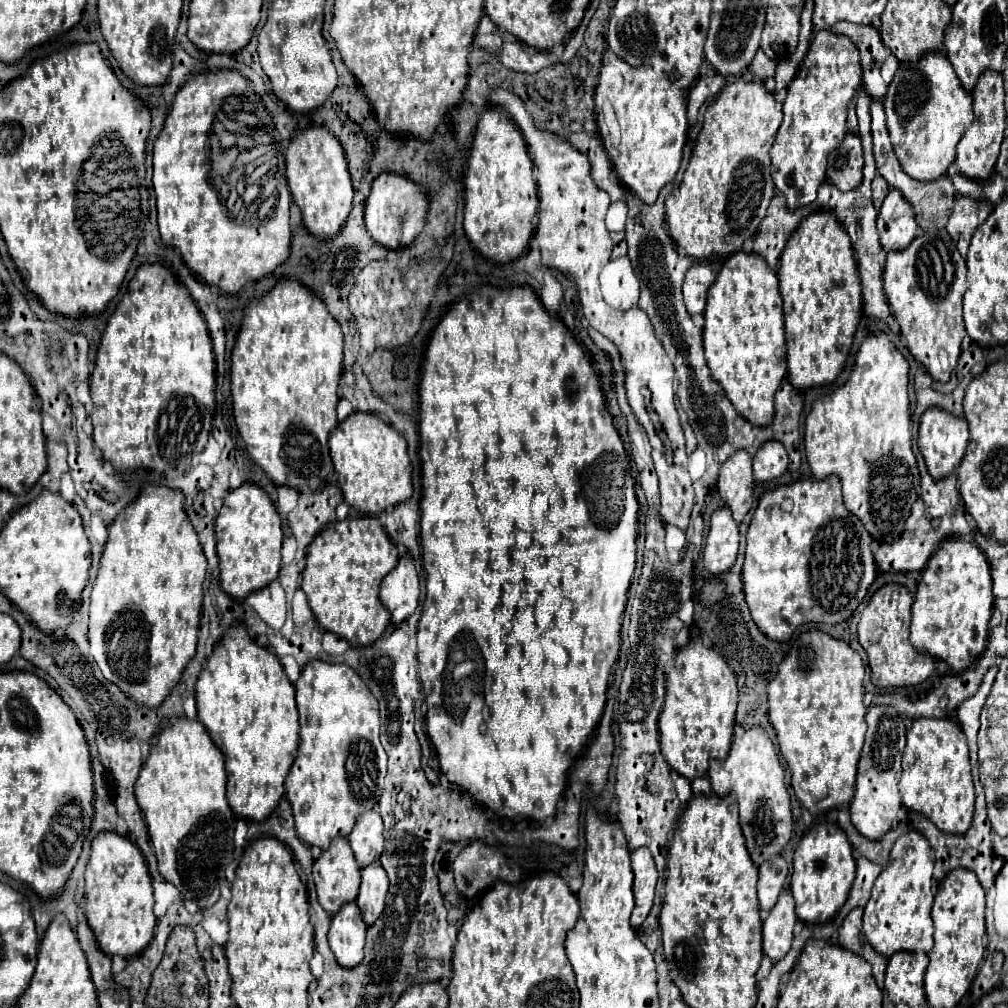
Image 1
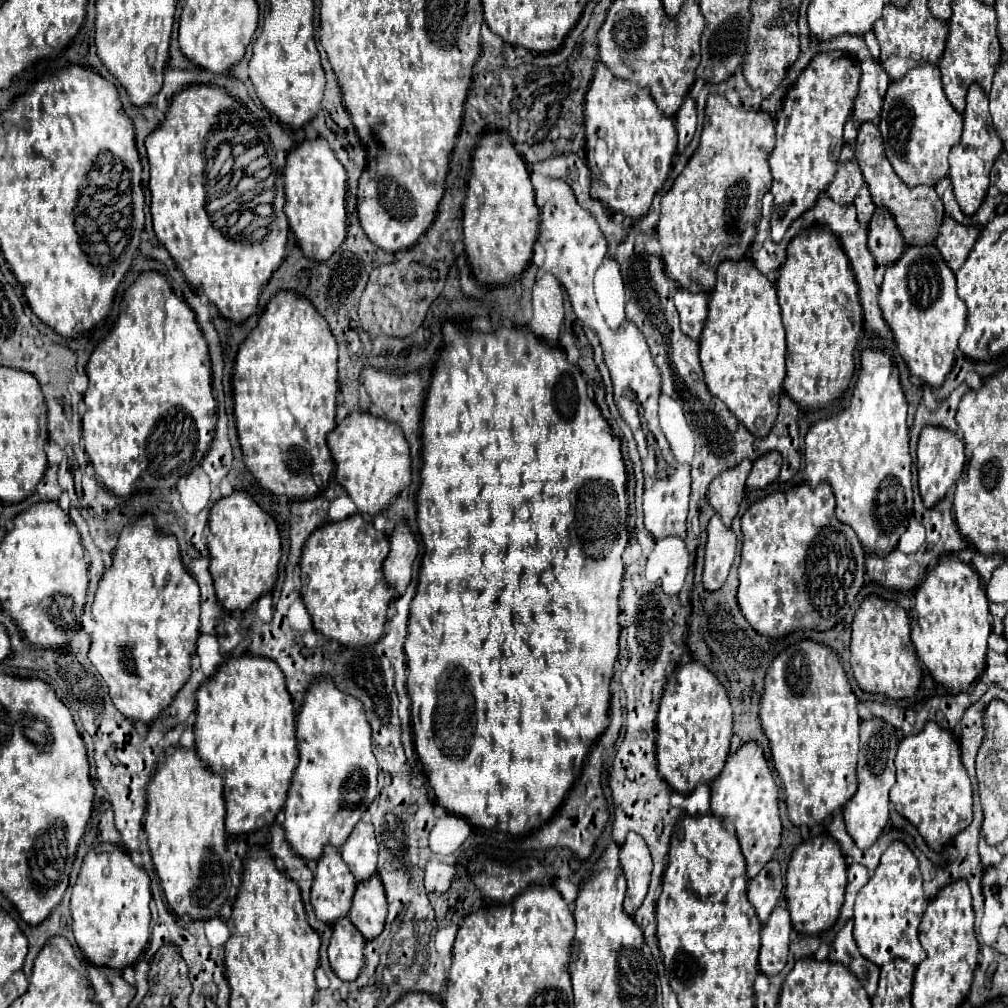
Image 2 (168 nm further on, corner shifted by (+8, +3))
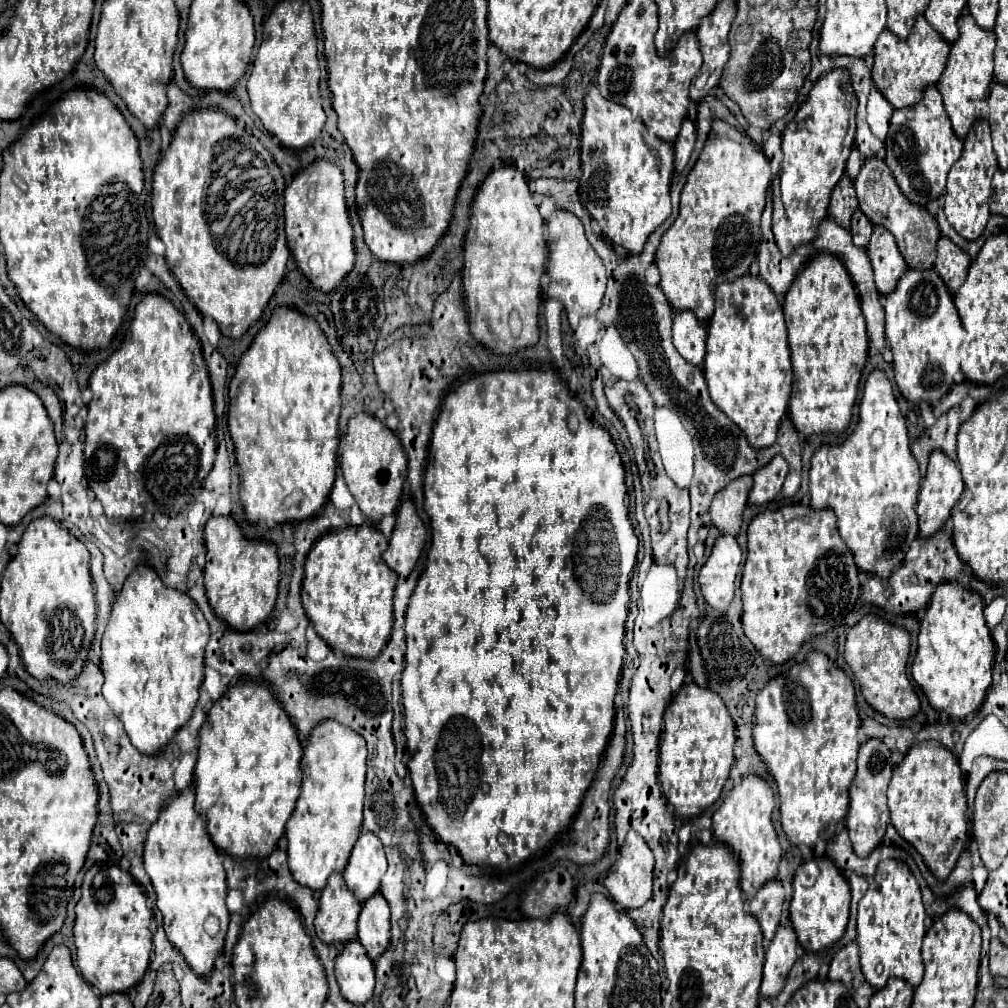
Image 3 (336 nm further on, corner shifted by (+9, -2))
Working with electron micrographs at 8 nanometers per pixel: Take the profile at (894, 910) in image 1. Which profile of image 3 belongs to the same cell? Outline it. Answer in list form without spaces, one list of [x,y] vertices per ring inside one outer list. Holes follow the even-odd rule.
[[[886,858],[880,862],[868,892],[858,902],[858,946],[860,946],[860,966],[866,980],[874,988],[882,988],[890,976],[900,976],[912,986],[918,986],[924,974],[924,962],[920,956],[922,938],[926,932],[924,906],[920,898],[920,888],[902,860]]]

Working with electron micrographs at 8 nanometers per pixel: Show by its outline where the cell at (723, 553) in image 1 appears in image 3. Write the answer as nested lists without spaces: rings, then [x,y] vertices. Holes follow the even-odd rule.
[[[728,534],[718,536],[712,546],[712,554],[708,556],[698,576],[702,596],[714,610],[724,612],[732,602],[740,560],[742,552],[736,538]]]

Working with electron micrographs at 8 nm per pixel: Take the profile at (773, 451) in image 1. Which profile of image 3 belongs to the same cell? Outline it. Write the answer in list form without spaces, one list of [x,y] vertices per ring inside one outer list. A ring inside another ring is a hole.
[[[774,456],[764,468],[754,472],[754,486],[750,490],[748,502],[752,504],[768,504],[780,492],[782,482],[786,478],[788,464],[782,456]]]

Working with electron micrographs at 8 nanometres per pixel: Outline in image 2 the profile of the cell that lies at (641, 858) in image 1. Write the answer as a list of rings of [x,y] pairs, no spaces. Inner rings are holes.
[[[637,833],[627,835],[627,839],[619,851],[619,867],[623,869],[625,879],[627,879],[627,895],[625,895],[623,909],[625,909],[625,913],[633,915],[635,909],[641,907],[641,903],[647,895],[649,877],[651,877],[651,869],[653,869],[647,843],[643,841],[641,835],[637,835]]]

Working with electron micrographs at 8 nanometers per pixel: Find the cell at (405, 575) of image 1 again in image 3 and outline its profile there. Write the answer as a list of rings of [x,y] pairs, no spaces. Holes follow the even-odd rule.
[[[406,500],[396,512],[396,526],[388,542],[388,550],[384,552],[384,562],[402,578],[406,578],[424,548],[426,528],[416,514],[412,500]]]

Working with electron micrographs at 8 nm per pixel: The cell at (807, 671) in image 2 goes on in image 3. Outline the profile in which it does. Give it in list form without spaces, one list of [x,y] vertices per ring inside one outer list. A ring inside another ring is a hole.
[[[812,652],[802,664],[796,664],[786,674],[772,678],[756,696],[754,744],[768,766],[768,772],[778,784],[780,822],[794,846],[814,846],[818,840],[830,840],[836,824],[848,812],[848,788],[856,778],[858,757],[858,728],[860,716],[856,694],[850,678],[826,654]]]

